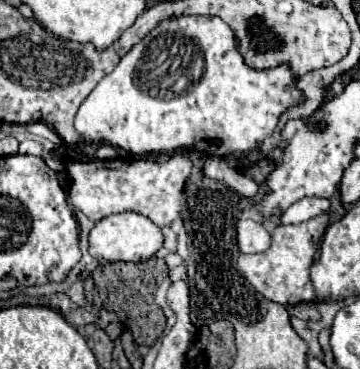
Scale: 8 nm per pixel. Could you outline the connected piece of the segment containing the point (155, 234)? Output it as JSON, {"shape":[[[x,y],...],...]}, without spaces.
{"shape":[[[124,211],[124,213],[100,219],[92,227],[88,241],[90,241],[88,251],[90,251],[92,257],[104,259],[108,263],[114,263],[114,261],[134,261],[134,263],[138,263],[138,261],[150,259],[158,253],[158,249],[162,247],[164,235],[162,235],[160,227],[154,225],[144,215],[138,215],[134,211]]]}

